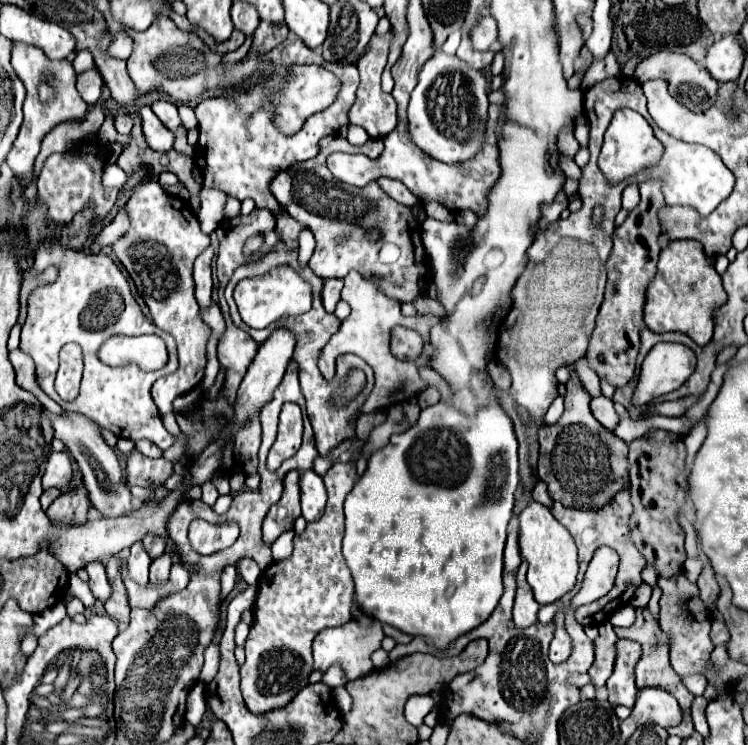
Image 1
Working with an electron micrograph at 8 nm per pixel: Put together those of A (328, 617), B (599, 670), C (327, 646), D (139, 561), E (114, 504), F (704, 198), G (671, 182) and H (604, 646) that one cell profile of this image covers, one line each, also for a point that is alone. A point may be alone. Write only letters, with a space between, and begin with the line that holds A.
A
B H
C
D
E
F G

